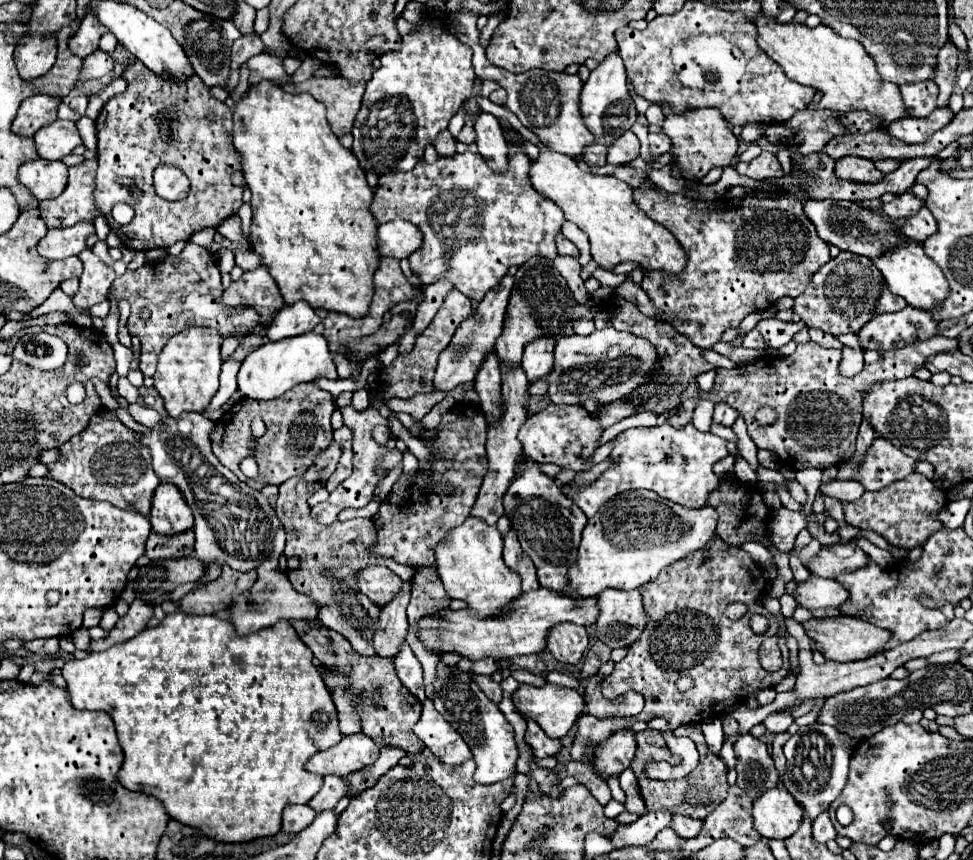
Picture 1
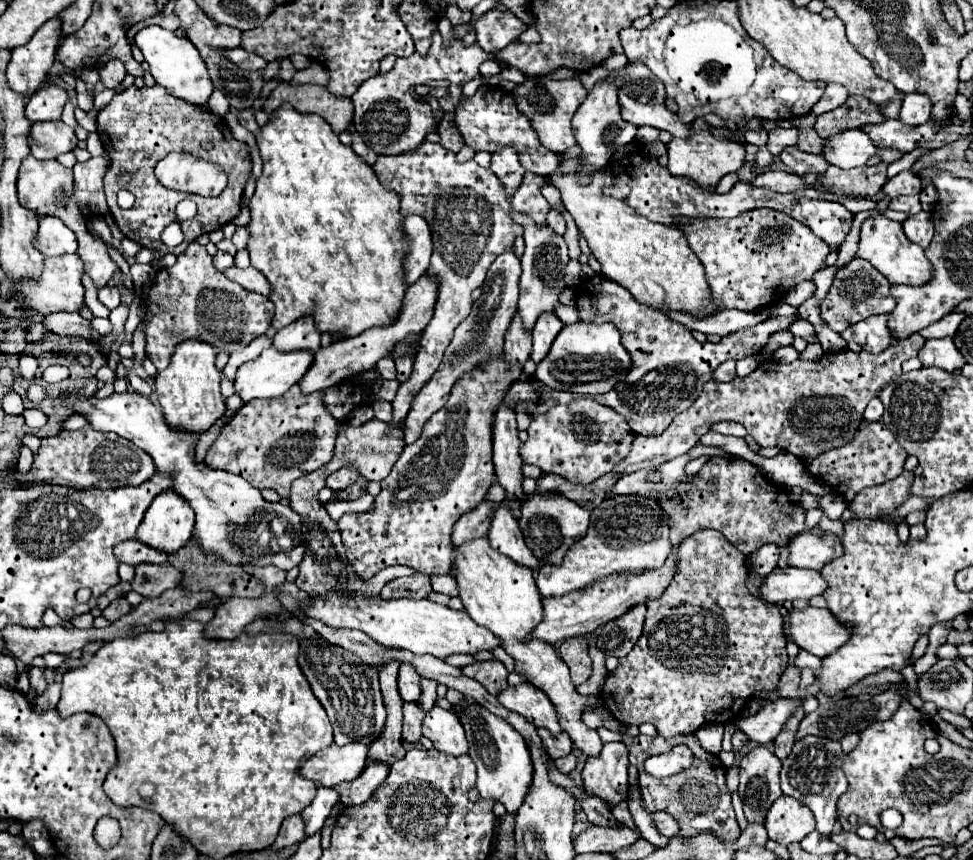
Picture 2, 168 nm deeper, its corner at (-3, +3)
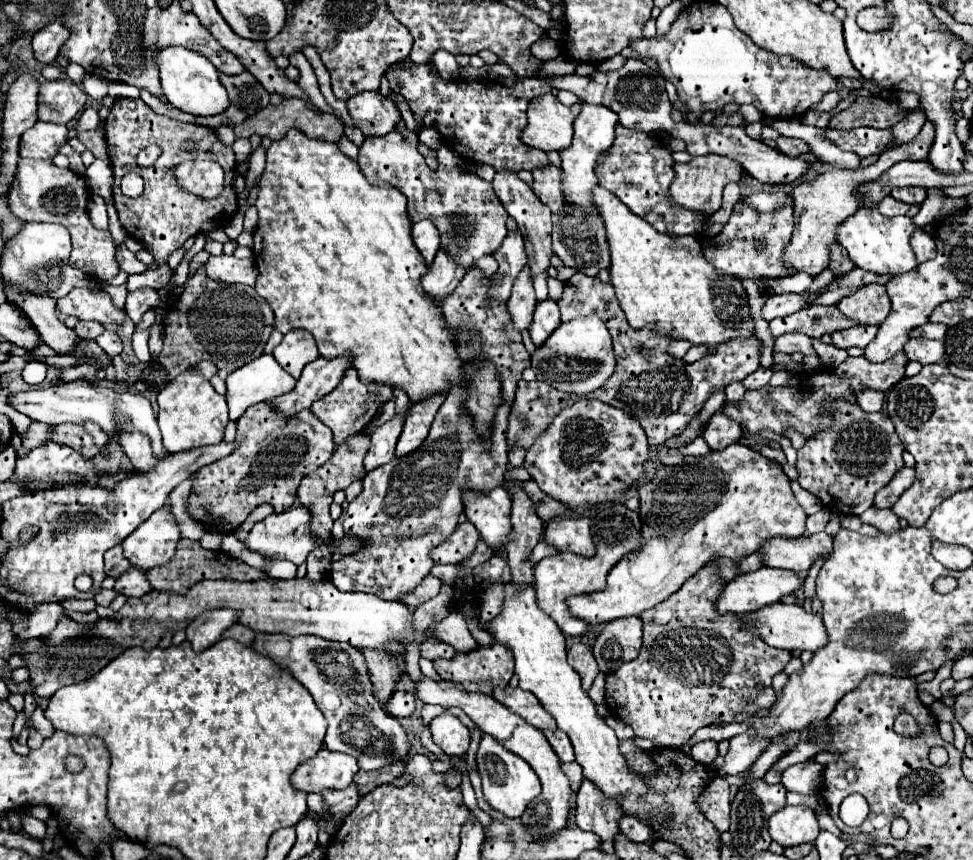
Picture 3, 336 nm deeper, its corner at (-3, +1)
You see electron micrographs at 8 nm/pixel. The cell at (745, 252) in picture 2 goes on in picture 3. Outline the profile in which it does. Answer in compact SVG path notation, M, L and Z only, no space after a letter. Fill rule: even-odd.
M737 202L730 216L730 221L724 225L722 233L714 239L704 239L704 257L720 271L734 275L738 281L752 279L758 287L766 287L758 277L786 277L794 269L786 269L780 263L782 249L788 245L792 235L792 207L782 207L780 211L772 213L760 213L754 207L748 207L748 203ZM754 239L762 239L766 245L764 249L754 247Z

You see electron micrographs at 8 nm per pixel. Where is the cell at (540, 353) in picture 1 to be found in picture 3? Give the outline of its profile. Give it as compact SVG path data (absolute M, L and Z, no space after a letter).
M544 299L536 303L536 311L532 315L532 327L530 327L530 337L536 347L544 343L544 339L550 337L550 333L560 325L560 309L554 299Z

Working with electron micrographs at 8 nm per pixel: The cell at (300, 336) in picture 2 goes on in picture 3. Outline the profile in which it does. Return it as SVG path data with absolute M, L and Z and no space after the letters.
M292 329L290 333L286 333L282 343L274 349L272 355L276 357L280 367L284 371L288 371L294 379L300 377L304 365L308 365L320 357L314 337L308 335L308 331L304 331L304 329Z

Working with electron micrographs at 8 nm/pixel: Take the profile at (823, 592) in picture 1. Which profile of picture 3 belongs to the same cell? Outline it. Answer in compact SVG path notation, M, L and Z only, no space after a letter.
M760 567L758 571L748 571L738 575L736 579L728 581L720 597L716 599L716 609L720 613L736 613L736 615L746 615L752 613L760 607L766 607L770 603L778 603L780 597L792 595L800 587L800 577L794 571L784 571L784 569L772 569L772 567Z

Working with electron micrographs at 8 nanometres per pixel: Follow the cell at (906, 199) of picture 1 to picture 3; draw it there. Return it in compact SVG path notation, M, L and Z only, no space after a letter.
M886 197L884 201L878 203L878 211L882 215L886 215L886 217L896 217L896 215L910 215L910 217L914 217L920 211L920 207L906 205L906 203L900 203L900 201L892 199L892 197Z

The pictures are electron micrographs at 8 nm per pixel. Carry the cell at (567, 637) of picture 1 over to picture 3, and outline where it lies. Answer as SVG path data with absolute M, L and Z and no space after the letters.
M576 643L568 649L568 663L578 671L578 675L582 677L582 689L588 691L596 679L596 675L600 673L598 671L598 665L596 665L596 659L590 651L588 645L584 643Z

